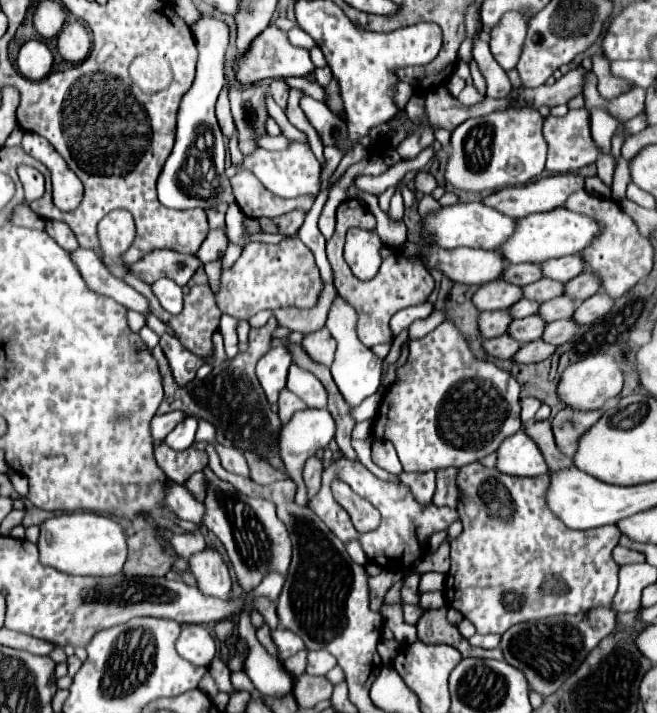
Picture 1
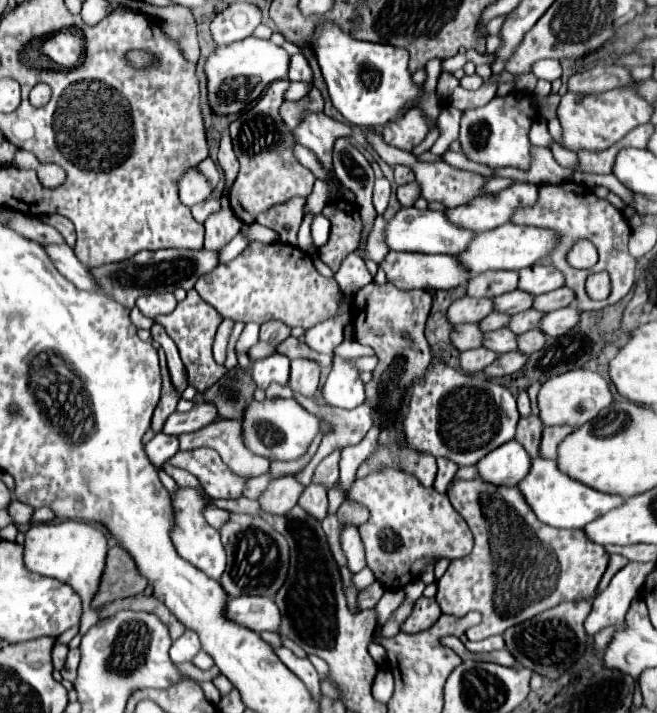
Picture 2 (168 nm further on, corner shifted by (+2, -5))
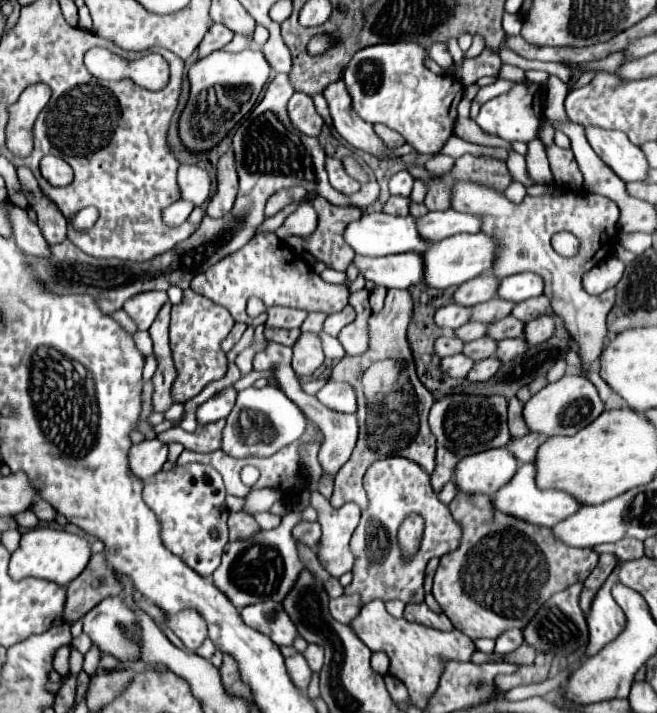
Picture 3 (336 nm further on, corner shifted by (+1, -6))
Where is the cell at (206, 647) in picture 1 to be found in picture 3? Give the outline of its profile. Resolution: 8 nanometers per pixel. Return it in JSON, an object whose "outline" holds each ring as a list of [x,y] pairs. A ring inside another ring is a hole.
{"outline":[[[164,611],[164,617],[166,627],[172,629],[182,639],[188,651],[196,651],[208,637],[206,619],[202,619],[198,611],[180,611],[178,615],[170,615]]]}

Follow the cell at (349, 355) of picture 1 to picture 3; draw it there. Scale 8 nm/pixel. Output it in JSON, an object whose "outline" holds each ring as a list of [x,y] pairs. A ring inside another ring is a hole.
{"outline":[[[328,381],[316,397],[332,411],[338,413],[356,413],[356,391],[348,383]]]}

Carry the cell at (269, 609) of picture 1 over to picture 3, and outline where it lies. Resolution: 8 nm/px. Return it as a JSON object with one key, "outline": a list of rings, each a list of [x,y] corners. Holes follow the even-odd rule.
{"outline":[[[294,655],[294,657],[288,657],[284,665],[286,665],[286,671],[288,671],[292,683],[294,683],[300,691],[304,691],[306,685],[308,685],[308,681],[310,681],[310,675],[312,675],[306,659],[304,659],[302,655]]]}

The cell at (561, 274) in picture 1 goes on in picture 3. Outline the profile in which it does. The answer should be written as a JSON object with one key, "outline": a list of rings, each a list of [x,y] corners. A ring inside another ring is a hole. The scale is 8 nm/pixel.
{"outline":[[[516,273],[504,277],[498,285],[498,297],[518,303],[530,297],[538,297],[544,291],[544,281],[536,273]]]}

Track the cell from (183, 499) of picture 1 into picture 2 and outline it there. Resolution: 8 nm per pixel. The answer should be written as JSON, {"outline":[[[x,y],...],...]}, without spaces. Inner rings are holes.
{"outline":[[[207,506],[205,510],[203,510],[203,516],[205,516],[205,520],[209,522],[209,526],[213,526],[213,528],[219,528],[225,520],[227,520],[227,510],[221,510],[221,508],[217,508],[217,506]]]}

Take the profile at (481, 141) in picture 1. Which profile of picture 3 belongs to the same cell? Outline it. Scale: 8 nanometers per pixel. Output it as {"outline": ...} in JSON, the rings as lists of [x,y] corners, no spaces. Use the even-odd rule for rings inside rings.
{"outline":[[[524,79],[522,83],[514,83],[508,93],[502,93],[480,107],[476,123],[494,135],[500,135],[506,141],[528,141],[538,135],[542,119],[542,85]]]}

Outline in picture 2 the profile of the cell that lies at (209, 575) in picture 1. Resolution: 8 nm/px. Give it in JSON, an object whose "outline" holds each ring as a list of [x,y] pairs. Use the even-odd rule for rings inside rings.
{"outline":[[[177,490],[173,498],[173,508],[175,508],[175,530],[171,534],[175,550],[181,558],[185,558],[187,562],[191,562],[195,568],[199,568],[201,572],[205,572],[209,578],[213,580],[221,580],[221,574],[225,572],[225,550],[219,538],[219,532],[215,528],[211,528],[205,518],[203,518],[203,508],[205,502],[201,500],[199,492],[195,490]]]}

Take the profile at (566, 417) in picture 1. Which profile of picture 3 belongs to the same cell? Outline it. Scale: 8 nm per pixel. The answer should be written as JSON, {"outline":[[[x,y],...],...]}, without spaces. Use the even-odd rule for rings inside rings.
{"outline":[[[526,433],[522,439],[512,439],[506,449],[518,459],[518,463],[532,463],[536,457],[536,449],[546,441],[546,435]]]}

